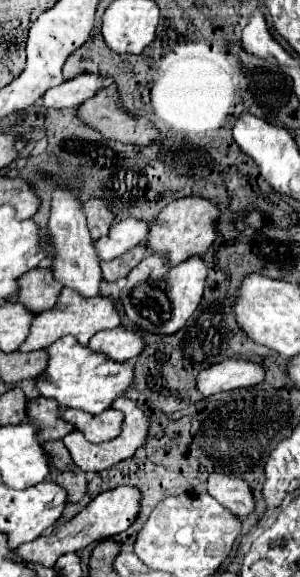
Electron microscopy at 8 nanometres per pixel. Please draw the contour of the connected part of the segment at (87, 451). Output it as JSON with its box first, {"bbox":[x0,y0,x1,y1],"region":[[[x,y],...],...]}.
{"bbox":[62,396,148,472],"region":[[[118,396],[118,398],[112,402],[112,408],[116,408],[116,410],[120,410],[120,412],[124,414],[122,432],[120,432],[120,436],[116,436],[114,440],[102,442],[102,444],[90,444],[90,442],[86,442],[86,438],[84,438],[78,430],[72,430],[70,434],[66,434],[66,436],[62,438],[62,442],[64,442],[64,446],[68,448],[68,452],[70,452],[70,456],[72,456],[72,460],[74,460],[74,464],[76,464],[82,472],[100,472],[100,470],[106,470],[106,468],[118,464],[120,460],[132,458],[134,452],[144,444],[144,438],[146,438],[146,434],[148,434],[148,418],[146,418],[146,414],[144,414],[132,400],[128,400],[126,396]]]}

